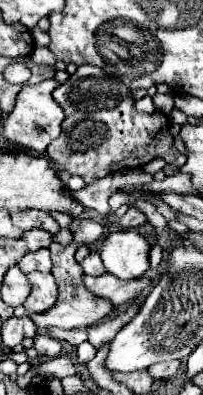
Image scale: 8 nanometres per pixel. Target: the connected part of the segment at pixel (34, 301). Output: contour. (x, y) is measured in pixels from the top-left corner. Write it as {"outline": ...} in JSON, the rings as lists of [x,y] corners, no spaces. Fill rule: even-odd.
{"outline":[[[32,271],[26,275],[32,291],[28,295],[28,299],[24,301],[24,309],[30,311],[46,311],[54,305],[54,301],[58,299],[58,289],[54,283],[52,273],[42,273],[42,271]]]}

